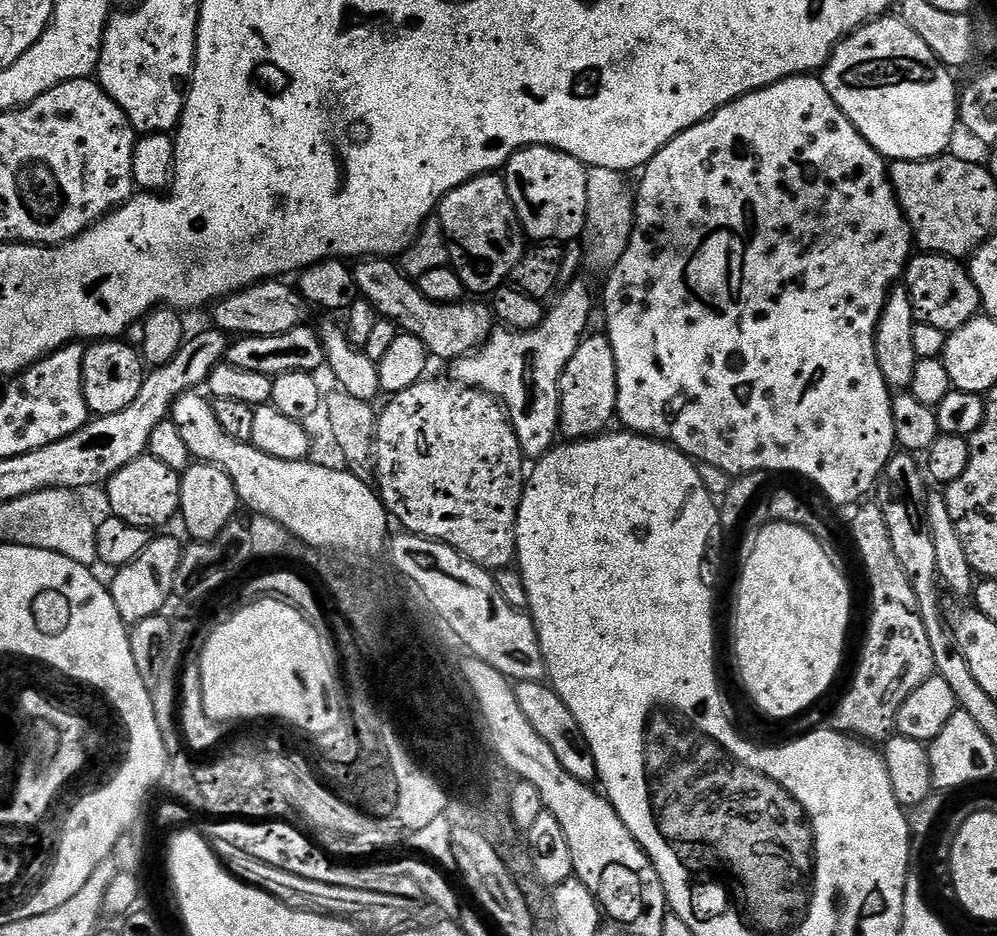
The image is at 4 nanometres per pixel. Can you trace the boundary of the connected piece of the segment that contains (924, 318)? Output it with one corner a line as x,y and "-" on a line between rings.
916,254
908,262
906,287
912,299
916,323
938,326
946,334
966,326
981,311
978,286
974,286
972,273
959,259
939,254

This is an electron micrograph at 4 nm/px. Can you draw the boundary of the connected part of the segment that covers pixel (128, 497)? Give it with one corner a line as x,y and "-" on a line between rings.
150,454
139,456
134,462
122,466
109,478
106,485
111,515
130,522
130,526
142,526
149,530
160,530
163,524
177,519
180,510
181,473
170,470
166,462
158,462

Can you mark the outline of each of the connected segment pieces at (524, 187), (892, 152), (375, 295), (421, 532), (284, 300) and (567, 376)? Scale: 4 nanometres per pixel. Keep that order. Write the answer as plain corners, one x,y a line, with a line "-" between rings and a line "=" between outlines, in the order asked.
546,146
523,148
508,159
502,175
525,237
533,236
536,242
565,242
583,233
587,173
588,168
578,158
=
885,14
863,24
841,40
832,50
832,56
822,69
822,79
830,98
850,118
852,125
878,150
885,161
934,160
943,157
952,144
952,135
958,132
958,87
948,65
944,64
922,42
903,19
=
364,258
351,269
359,295
367,300
381,317
393,320
399,331
418,338
433,357
445,362
457,360
476,351
488,341
494,327
493,310
487,303
439,304
423,296
419,287
406,275
403,267
392,258
=
425,378
419,380
414,386
395,393
392,400
384,409
380,408
376,421
375,436
375,475
374,484
378,489
380,501
388,509
389,517
401,524
405,533
413,536
425,536
427,540
437,540
443,544
449,544
454,550
458,550
480,568
499,570
507,568
516,560
516,519
520,513
520,499
524,496
526,483
526,457
522,446
516,437
514,426
508,420
508,414
503,404
497,397
486,394
477,388
468,388
465,384
458,384
451,379
431,380
=
283,279
261,280
240,292
234,292
211,305
212,320
217,329
236,336
284,338
290,330
301,327
308,316
309,305
295,287
=
585,335
581,339
578,350
574,350
574,358
566,362
560,379
559,435
568,442
601,435
616,416
618,374
614,362
614,350
607,335
592,335

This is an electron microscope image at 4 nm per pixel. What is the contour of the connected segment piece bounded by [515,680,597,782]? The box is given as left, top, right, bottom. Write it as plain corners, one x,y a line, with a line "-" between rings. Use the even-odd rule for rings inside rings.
522,680
515,685
518,706
522,714
534,726
538,738
554,750
558,762
562,762
564,769
574,778
585,782
592,782
597,779
596,763
594,753
590,750
590,742
586,742
586,734
582,734
582,726
578,726
578,721
574,719
574,714
570,714
570,706
562,702
560,695
547,683
538,680

